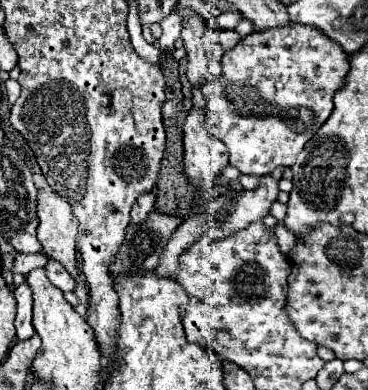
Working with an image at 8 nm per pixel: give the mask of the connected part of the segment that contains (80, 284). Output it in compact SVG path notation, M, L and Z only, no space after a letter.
M39 190L39 196L37 196L37 216L39 216L39 228L37 228L37 240L41 242L43 246L43 252L61 262L65 266L65 270L75 278L75 296L79 298L79 306L87 308L89 304L89 290L87 290L87 284L85 280L79 276L77 272L77 260L75 260L75 246L77 246L77 220L71 212L71 206L67 200L63 200L61 196L57 196L55 192L45 192L45 190Z

